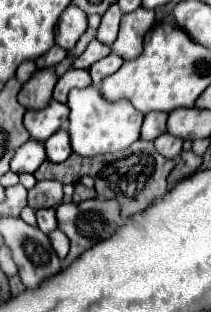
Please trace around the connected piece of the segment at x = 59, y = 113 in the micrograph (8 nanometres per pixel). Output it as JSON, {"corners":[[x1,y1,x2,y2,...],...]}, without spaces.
{"corners":[[51,100,49,106,45,106,43,110,25,112,25,128,29,130,33,140,45,142,59,128,67,126,67,118,69,118,69,108,65,104]]}

